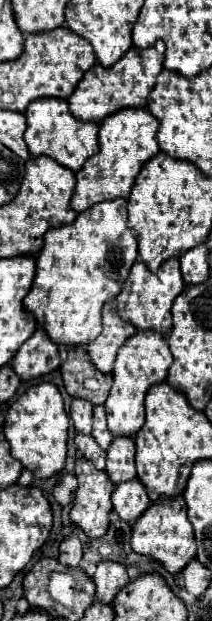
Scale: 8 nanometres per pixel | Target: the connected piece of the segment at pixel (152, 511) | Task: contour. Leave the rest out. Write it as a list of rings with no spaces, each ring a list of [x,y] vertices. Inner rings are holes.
[[[180,495],[176,499],[160,499],[156,503],[152,503],[144,511],[144,515],[136,521],[136,525],[132,525],[130,545],[132,545],[134,553],[152,557],[168,573],[172,573],[172,575],[180,573],[196,557],[196,541],[194,541],[192,525],[190,525],[190,521],[186,517],[184,497]]]

